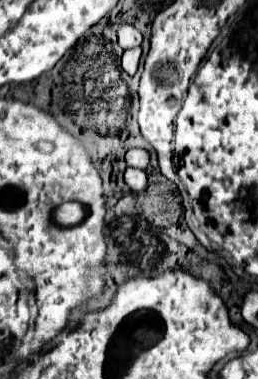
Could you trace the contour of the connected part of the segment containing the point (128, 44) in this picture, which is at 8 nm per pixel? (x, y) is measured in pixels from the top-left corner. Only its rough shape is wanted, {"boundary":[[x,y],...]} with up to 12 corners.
{"boundary":[[133,25],[117,29],[123,49],[141,45],[141,33]]}

